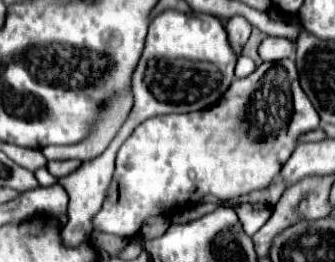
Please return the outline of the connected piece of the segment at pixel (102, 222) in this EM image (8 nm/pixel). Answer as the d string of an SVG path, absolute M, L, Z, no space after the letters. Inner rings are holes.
M294 60L264 62L248 78L234 80L224 98L208 110L154 116L142 122L118 150L104 206L94 216L94 228L134 238L144 218L162 214L160 206L194 204L206 194L228 200L262 190L278 176L294 152L298 136L318 124L318 112L300 88Z

